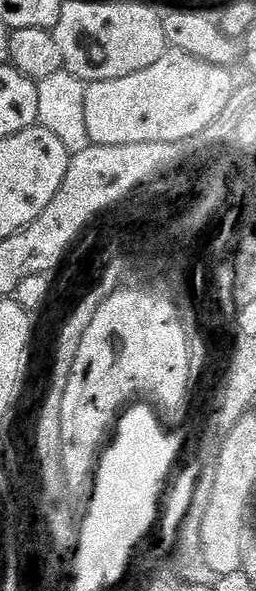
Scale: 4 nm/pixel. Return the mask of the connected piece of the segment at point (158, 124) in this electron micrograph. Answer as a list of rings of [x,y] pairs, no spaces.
[[[169,46],[165,53],[161,55],[160,59],[155,64],[150,65],[147,69],[142,69],[138,73],[129,74],[128,77],[112,78],[108,81],[100,81],[87,84],[84,99],[84,121],[87,122],[87,130],[89,139],[93,146],[103,147],[104,145],[134,145],[134,144],[152,144],[152,143],[176,143],[183,144],[184,141],[194,137],[199,138],[203,136],[205,129],[207,129],[219,117],[221,112],[225,110],[233,91],[236,88],[236,80],[234,81],[229,68],[210,64],[180,48]]]

